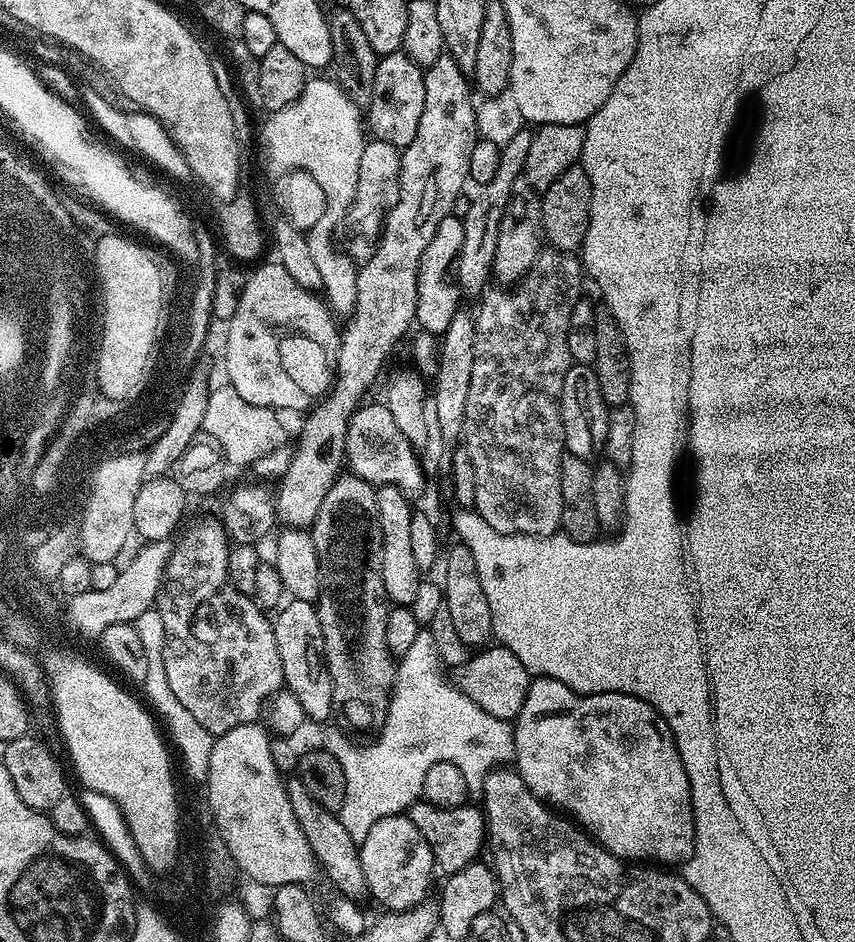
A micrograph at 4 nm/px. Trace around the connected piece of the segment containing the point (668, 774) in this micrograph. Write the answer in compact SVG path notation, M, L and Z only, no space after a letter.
M537 676L528 685L526 702L514 721L513 740L516 743L514 759L515 771L520 773L522 782L540 799L543 804L567 814L579 827L583 828L593 840L596 840L608 852L620 857L625 862L643 862L648 866L683 865L694 854L696 845L696 827L692 813L692 795L690 782L686 778L686 766L682 766L682 758L678 754L676 739L672 737L670 726L658 714L656 708L650 707L645 700L637 696L623 696L621 692L590 692L581 694L570 686L558 682L554 678Z

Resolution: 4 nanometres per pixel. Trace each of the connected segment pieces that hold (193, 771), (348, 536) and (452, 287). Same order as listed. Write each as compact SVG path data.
M150 607L150 608L148 608L146 610L146 614L142 614L138 619L136 619L136 621L134 621L134 623L135 623L136 629L138 630L138 634L140 635L140 637L142 637L142 646L146 650L146 658L148 659L148 665L146 666L146 678L142 681L142 688L144 688L145 694L148 695L148 700L149 701L147 700L147 703L149 705L151 705L151 707L154 709L155 715L157 717L159 717L159 719L162 721L162 724L163 724L163 720L162 719L164 719L164 724L165 725L163 724L163 727L166 729L166 732L167 732L167 728L166 727L168 727L168 732L169 733L167 732L167 735L170 737L170 740L171 740L171 736L170 735L172 735L172 740L173 740L174 743L176 743L177 750L180 751L180 760L181 760L182 763L184 763L184 772L185 772L185 774L188 775L189 778L192 779L192 780L200 780L200 782L207 781L207 779L208 779L208 771L210 770L210 750L212 749L212 741L213 741L214 737L213 737L212 733L210 733L210 732L208 732L206 730L206 726L201 726L201 724L194 718L194 714L190 714L190 710L186 710L186 706L182 706L182 702L178 702L178 698L174 698L174 690L170 690L170 682L166 682L166 666L164 665L164 649L163 649L163 646L164 646L164 627L162 626L162 618L160 617L159 611L157 611L157 609L155 607Z
M351 474L337 476L330 490L326 490L322 510L318 510L310 531L320 563L320 598L315 601L315 605L318 622L322 626L324 661L330 674L335 715L340 715L349 729L379 730L383 726L388 704L391 702L397 661L386 646L386 622L390 601L386 586L382 582L382 530L378 522L374 485Z
M454 215L442 218L442 222L438 222L438 230L434 230L434 238L430 238L430 246L426 246L422 254L422 262L418 266L418 302L415 319L419 331L442 334L446 326L450 326L454 314L461 311L462 289L459 280L454 277L462 250L463 225L463 219Z

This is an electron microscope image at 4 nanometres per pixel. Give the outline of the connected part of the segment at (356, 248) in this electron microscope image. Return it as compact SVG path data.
M369 139L362 150L362 162L358 166L358 190L346 217L346 228L352 231L348 240L347 255L362 265L370 259L376 249L376 242L384 227L386 210L396 203L400 194L401 149L390 146L390 142Z

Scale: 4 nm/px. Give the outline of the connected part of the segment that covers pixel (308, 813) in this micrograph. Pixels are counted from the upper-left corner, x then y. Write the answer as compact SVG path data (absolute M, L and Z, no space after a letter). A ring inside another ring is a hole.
M299 778L287 781L288 797L290 806L294 810L294 818L302 826L302 834L310 842L310 850L316 856L317 865L328 875L328 880L340 891L339 895L346 900L363 901L368 896L366 886L366 874L362 874L362 862L360 861L360 850L358 843L346 832L342 822L339 821L337 813L326 810L318 802L314 802L314 794L302 786Z

